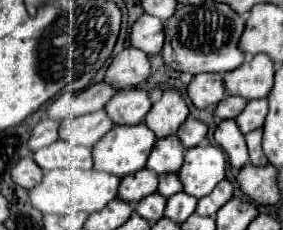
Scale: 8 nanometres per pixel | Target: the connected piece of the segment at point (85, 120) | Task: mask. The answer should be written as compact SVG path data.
M95 111L95 113L87 113L69 121L67 119L61 121L59 137L77 145L93 147L111 127L113 123L105 115L105 111Z

